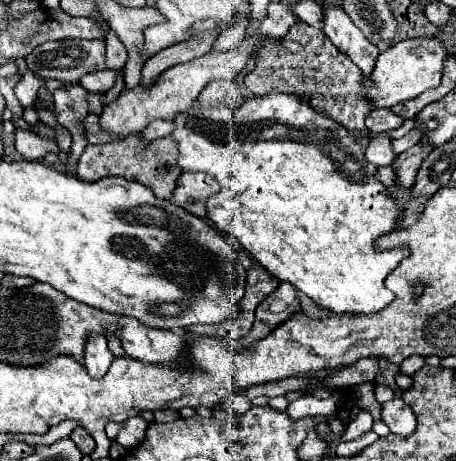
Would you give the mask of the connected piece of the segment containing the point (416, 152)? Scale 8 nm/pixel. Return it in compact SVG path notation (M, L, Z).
M418 142L416 146L412 146L410 150L402 152L396 162L394 162L394 168L398 172L398 184L404 186L404 188L410 188L414 184L414 178L416 178L416 172L420 170L420 164L424 162L424 156L428 156L428 152L432 152L434 146L430 144L422 144Z

